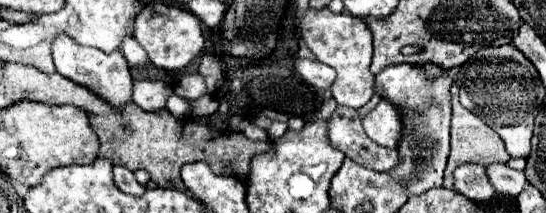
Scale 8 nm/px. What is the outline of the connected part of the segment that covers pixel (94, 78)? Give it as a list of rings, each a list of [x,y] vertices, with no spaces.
[[[58,36],[52,44],[52,54],[54,54],[54,64],[58,74],[62,74],[64,78],[80,86],[86,86],[90,92],[98,94],[108,106],[114,106],[118,110],[126,106],[126,102],[132,102],[132,76],[122,52],[104,54],[96,48],[78,46],[68,36]]]

